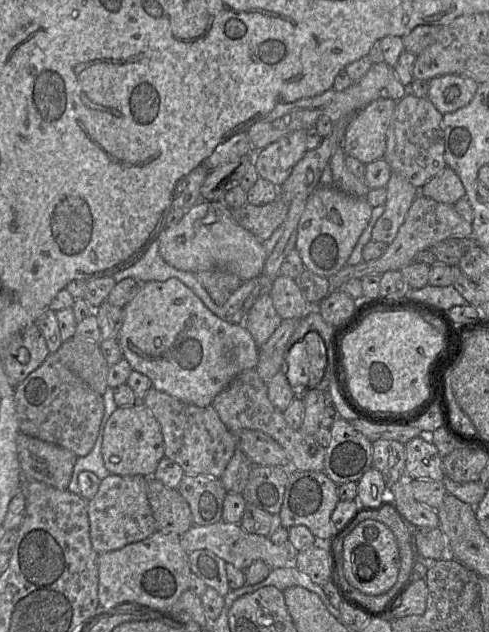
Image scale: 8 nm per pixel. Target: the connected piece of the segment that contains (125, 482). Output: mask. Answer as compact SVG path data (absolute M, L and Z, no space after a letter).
M114 475L102 479L96 495L88 501L89 535L97 554L118 550L146 539L156 531L147 497L147 478L142 475Z

